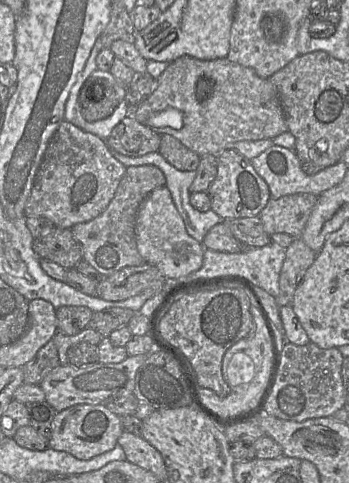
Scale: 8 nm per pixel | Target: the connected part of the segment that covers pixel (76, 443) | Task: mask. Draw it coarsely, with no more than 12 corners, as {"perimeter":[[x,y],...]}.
{"perimeter":[[105,405],[56,413],[48,445],[89,460],[114,449],[120,416]]}

